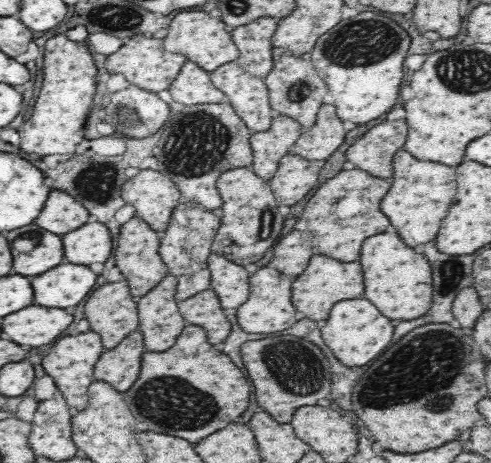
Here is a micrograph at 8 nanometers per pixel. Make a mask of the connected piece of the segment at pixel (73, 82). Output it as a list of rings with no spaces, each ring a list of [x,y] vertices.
[[[57,35],[46,41],[43,56],[43,85],[29,121],[23,125],[19,147],[35,155],[71,155],[83,141],[83,123],[93,107],[97,67],[87,43],[70,41]]]

